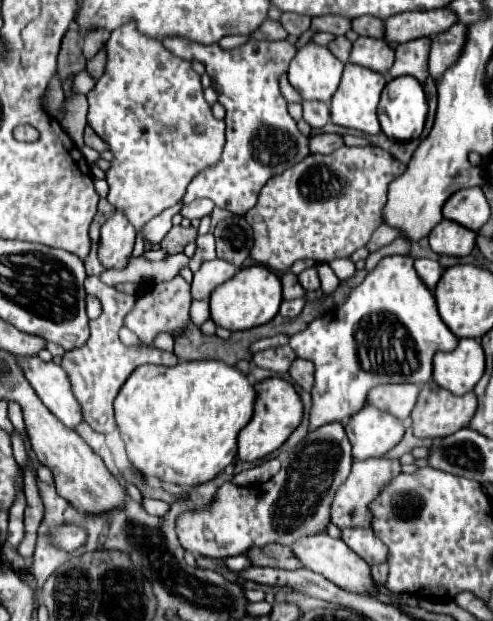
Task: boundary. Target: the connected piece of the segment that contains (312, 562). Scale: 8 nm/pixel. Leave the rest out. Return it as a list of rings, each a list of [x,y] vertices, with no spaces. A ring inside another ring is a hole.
[[[326,532],[308,534],[308,536],[298,538],[298,542],[290,544],[290,550],[302,562],[304,568],[322,574],[324,578],[328,578],[330,582],[334,582],[336,586],[340,586],[348,592],[372,592],[372,590],[376,590],[372,576],[370,576],[370,566],[358,554],[354,554],[354,550],[350,550],[346,546],[346,542],[342,542],[340,538],[330,538]]]

